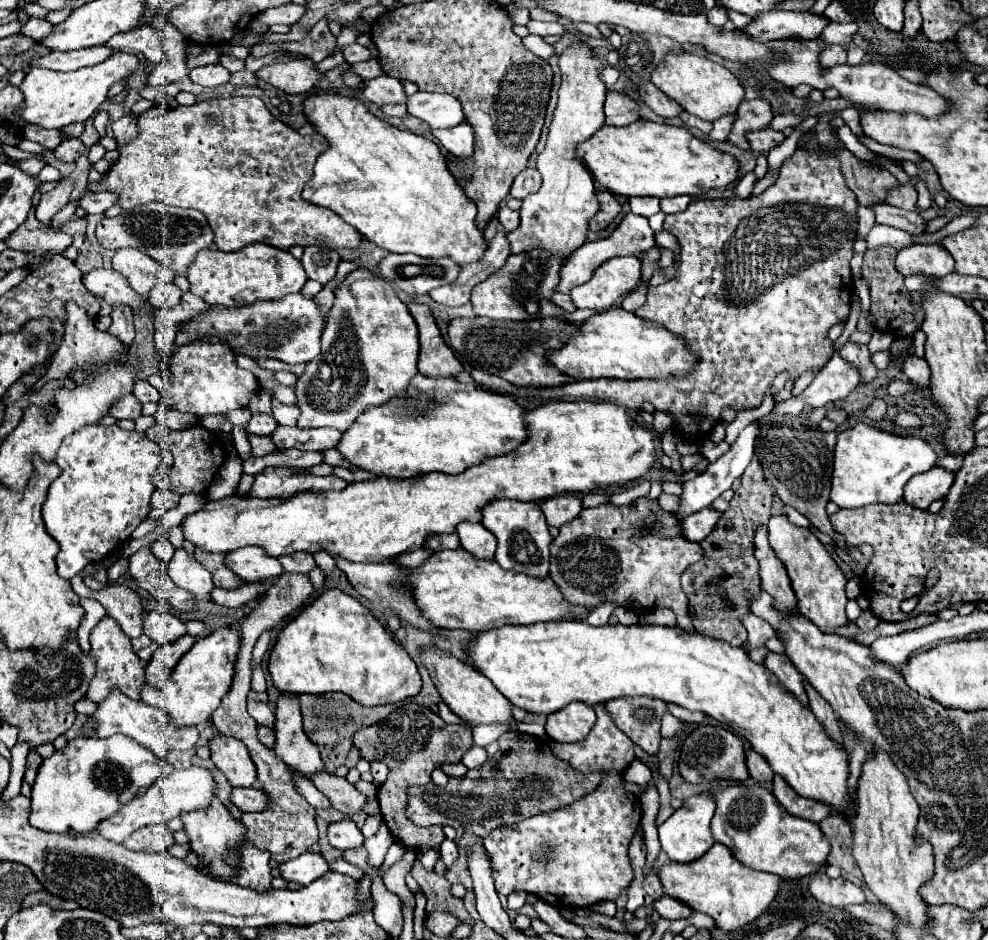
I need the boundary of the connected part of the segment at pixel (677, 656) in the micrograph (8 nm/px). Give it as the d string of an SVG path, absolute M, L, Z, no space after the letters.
M548 621L532 625L504 625L492 631L476 633L466 643L466 653L472 667L484 673L512 705L528 713L550 715L552 711L558 711L572 701L596 705L610 699L634 695L658 697L666 703L676 703L690 711L702 711L716 721L730 725L730 729L738 737L750 741L754 751L760 753L770 763L772 771L782 775L798 795L824 801L840 815L846 815L852 809L852 801L848 799L846 789L848 753L822 731L822 725L812 715L812 711L804 709L800 701L784 685L778 683L772 671L750 661L742 647L730 647L724 641L706 639L700 633L686 633L676 625L592 627L584 621Z

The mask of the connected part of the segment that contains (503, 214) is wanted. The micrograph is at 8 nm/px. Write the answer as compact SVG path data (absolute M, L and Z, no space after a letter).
M502 205L500 211L498 211L498 219L500 219L500 223L502 223L502 227L506 231L514 231L518 227L518 223L520 223L520 213L518 211L512 211L506 205Z

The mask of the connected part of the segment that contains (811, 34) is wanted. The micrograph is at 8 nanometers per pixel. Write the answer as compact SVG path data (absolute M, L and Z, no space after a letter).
M770 11L752 19L744 29L752 39L778 41L778 39L818 39L824 27L830 23L826 15L796 13L796 11Z

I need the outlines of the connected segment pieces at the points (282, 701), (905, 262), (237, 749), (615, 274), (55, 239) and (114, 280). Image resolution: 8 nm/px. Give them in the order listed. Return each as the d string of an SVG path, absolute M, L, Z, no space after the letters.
M280 697L276 705L276 745L274 753L302 777L324 771L318 747L304 735L302 717L296 697Z
M912 245L898 251L896 269L902 275L944 277L954 271L954 259L938 245Z
M216 733L210 739L210 751L212 751L210 759L228 777L228 783L232 787L256 785L256 765L252 763L244 743Z
M612 257L596 269L592 279L570 291L578 309L606 311L616 307L640 283L640 261L636 257Z
M30 211L28 219L12 235L8 235L8 239L4 239L4 243L18 251L24 251L24 249L42 251L42 255L44 255L48 251L62 253L70 245L70 237L62 231L58 235L50 227L44 227L42 223L36 221L34 211Z
M104 267L92 269L82 277L82 281L92 295L102 297L108 305L124 303L124 305L130 305L132 309L148 309L146 307L148 299L132 291L130 283L118 271L104 269Z

